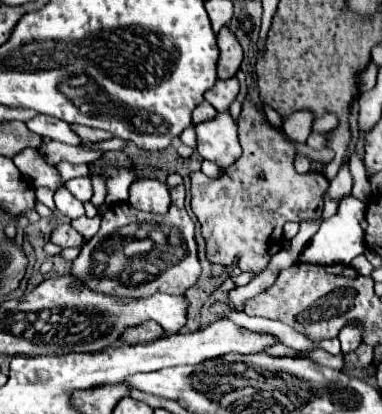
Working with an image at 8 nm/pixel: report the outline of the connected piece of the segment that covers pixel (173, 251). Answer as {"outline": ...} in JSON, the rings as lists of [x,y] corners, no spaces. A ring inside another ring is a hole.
{"outline":[[[177,185],[171,189],[171,207],[165,215],[143,213],[129,203],[111,205],[109,211],[103,215],[99,233],[83,245],[79,257],[71,263],[69,273],[79,279],[83,287],[105,293],[109,297],[145,299],[155,293],[185,295],[185,291],[193,287],[201,275],[195,225],[185,211],[185,187]],[[127,225],[139,225],[139,229],[143,229],[145,225],[145,233],[139,237],[151,241],[151,249],[147,253],[133,253],[129,255],[129,259],[123,255],[121,239],[115,233]]]}

